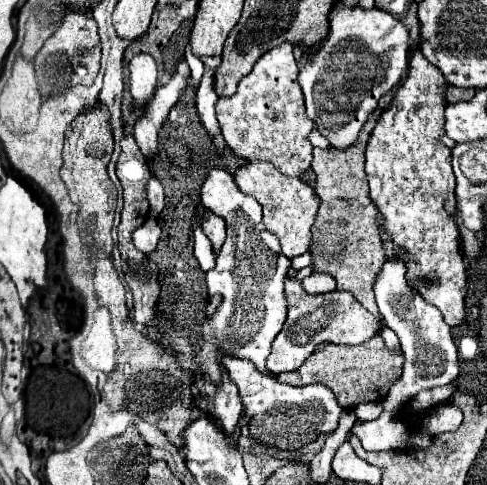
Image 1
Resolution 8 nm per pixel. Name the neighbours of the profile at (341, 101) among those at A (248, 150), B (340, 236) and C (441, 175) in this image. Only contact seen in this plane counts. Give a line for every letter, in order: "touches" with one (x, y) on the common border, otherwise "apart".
A: touches (304, 97)
B: touches (347, 146)
C: touches (408, 63)

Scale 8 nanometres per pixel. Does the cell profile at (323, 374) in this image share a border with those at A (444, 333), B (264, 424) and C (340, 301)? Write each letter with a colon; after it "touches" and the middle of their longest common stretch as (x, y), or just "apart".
A: touches (391, 387)
B: touches (310, 384)
C: touches (351, 344)

